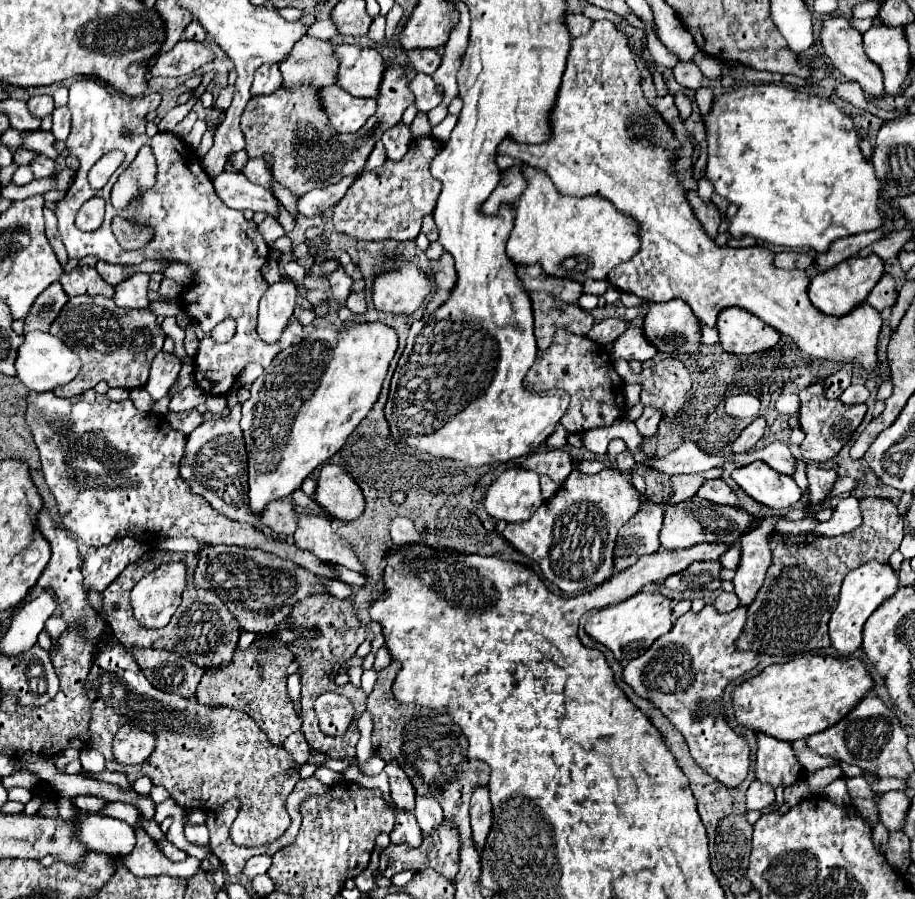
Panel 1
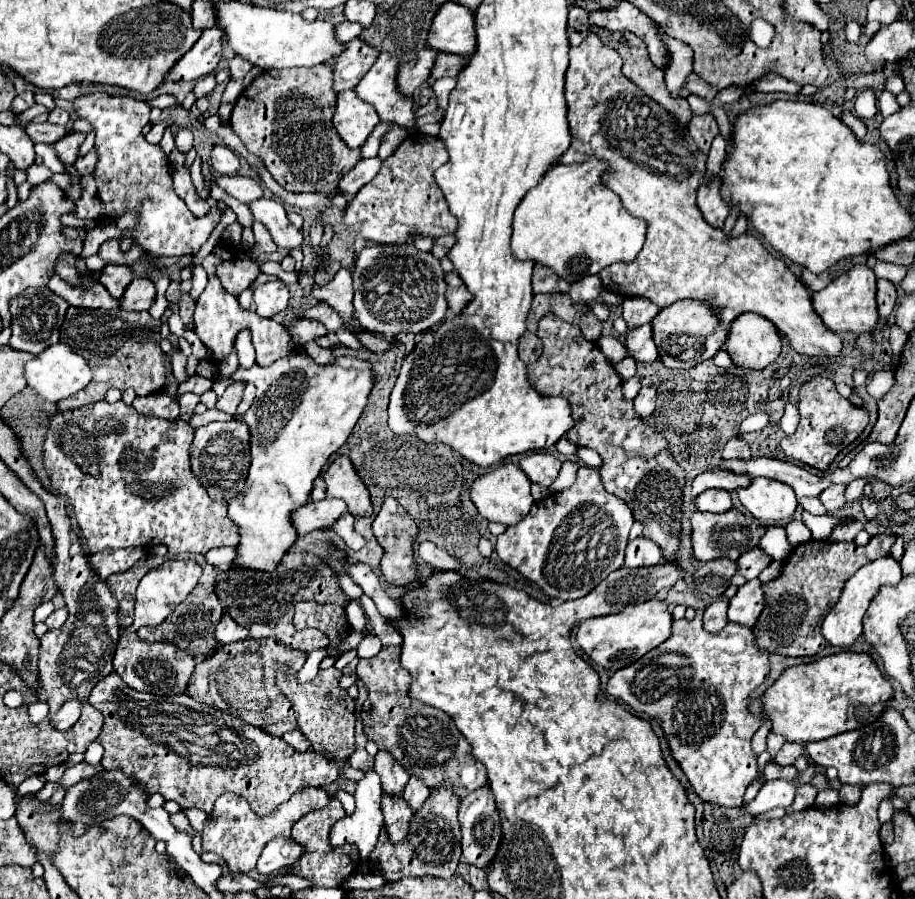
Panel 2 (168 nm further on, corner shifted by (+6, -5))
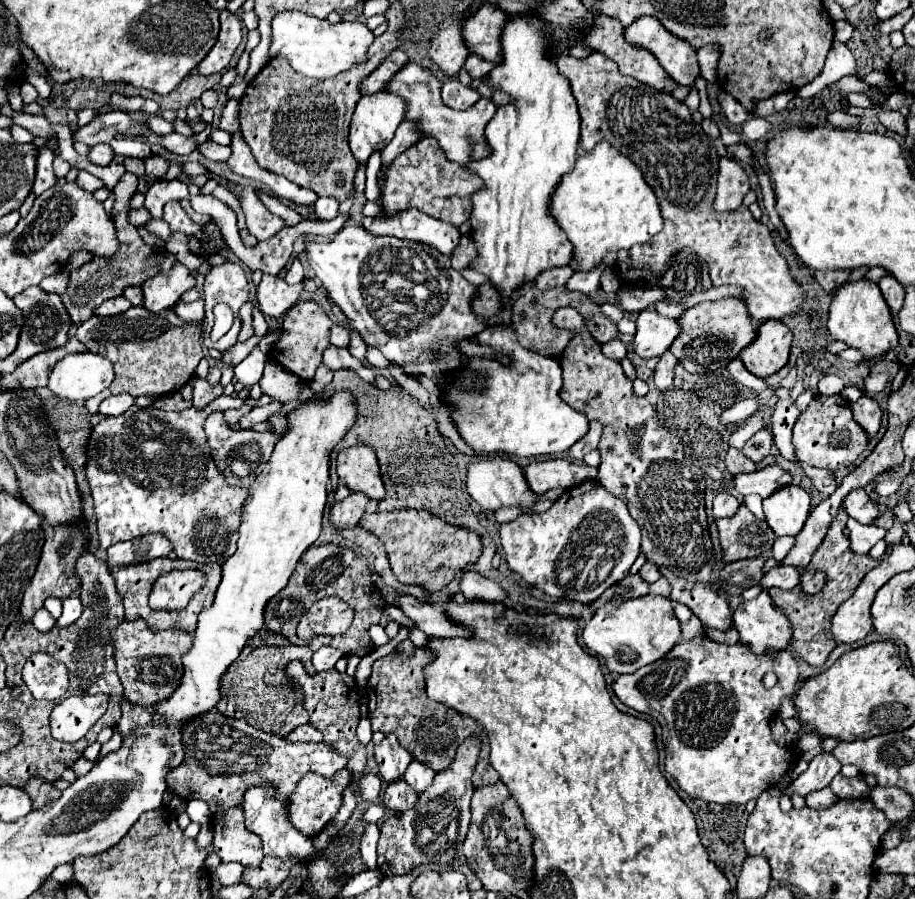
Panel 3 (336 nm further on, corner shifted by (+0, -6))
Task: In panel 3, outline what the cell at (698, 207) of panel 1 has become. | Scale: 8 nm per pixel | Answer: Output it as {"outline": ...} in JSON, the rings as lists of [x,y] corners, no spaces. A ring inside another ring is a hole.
{"outline":[[[733,158],[719,160],[719,178],[717,178],[717,196],[715,196],[715,210],[729,212],[741,206],[745,194],[751,190],[749,178],[743,166]]]}

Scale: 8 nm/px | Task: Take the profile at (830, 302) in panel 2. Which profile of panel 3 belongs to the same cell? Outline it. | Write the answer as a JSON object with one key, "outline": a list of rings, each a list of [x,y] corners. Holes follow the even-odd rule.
{"outline":[[[857,280],[851,284],[843,284],[837,290],[831,302],[827,330],[835,340],[845,342],[849,348],[857,348],[863,354],[865,362],[875,362],[877,358],[887,354],[891,348],[895,348],[899,342],[887,302],[883,300],[877,284],[869,280]]]}

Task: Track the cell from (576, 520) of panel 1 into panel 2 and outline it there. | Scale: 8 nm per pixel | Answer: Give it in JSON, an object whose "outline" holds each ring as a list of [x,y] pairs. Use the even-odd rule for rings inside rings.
{"outline":[[[581,465],[577,473],[577,483],[573,483],[569,489],[561,493],[553,493],[547,499],[537,501],[523,521],[507,527],[507,531],[497,537],[495,551],[505,563],[509,563],[527,579],[535,581],[549,597],[571,601],[591,593],[611,571],[623,565],[623,551],[631,525],[633,513],[629,505],[617,495],[605,491],[603,481],[593,467]]]}

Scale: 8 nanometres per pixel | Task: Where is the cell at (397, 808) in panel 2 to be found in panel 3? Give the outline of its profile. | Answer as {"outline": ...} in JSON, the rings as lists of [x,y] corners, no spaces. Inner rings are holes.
{"outline":[[[405,780],[391,782],[387,786],[387,790],[385,790],[385,806],[389,810],[405,812],[407,808],[415,806],[415,800],[417,800],[417,794],[415,794],[415,790]]]}

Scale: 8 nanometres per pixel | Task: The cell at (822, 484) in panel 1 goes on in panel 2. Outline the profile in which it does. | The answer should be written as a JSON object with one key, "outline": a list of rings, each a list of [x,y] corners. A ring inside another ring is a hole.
{"outline":[[[831,485],[831,487],[827,487],[825,491],[821,491],[819,501],[823,503],[823,507],[825,507],[829,513],[833,513],[833,511],[837,511],[839,507],[845,505],[843,493],[845,493],[845,485]]]}

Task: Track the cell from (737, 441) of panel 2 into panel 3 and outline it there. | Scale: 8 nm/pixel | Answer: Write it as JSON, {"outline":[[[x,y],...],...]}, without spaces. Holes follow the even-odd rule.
{"outline":[[[729,448],[727,456],[725,456],[725,464],[727,464],[727,470],[737,476],[737,474],[745,474],[745,472],[755,472],[757,470],[757,464],[753,464],[751,460],[747,460],[743,456],[741,450],[735,450],[735,448]]]}

